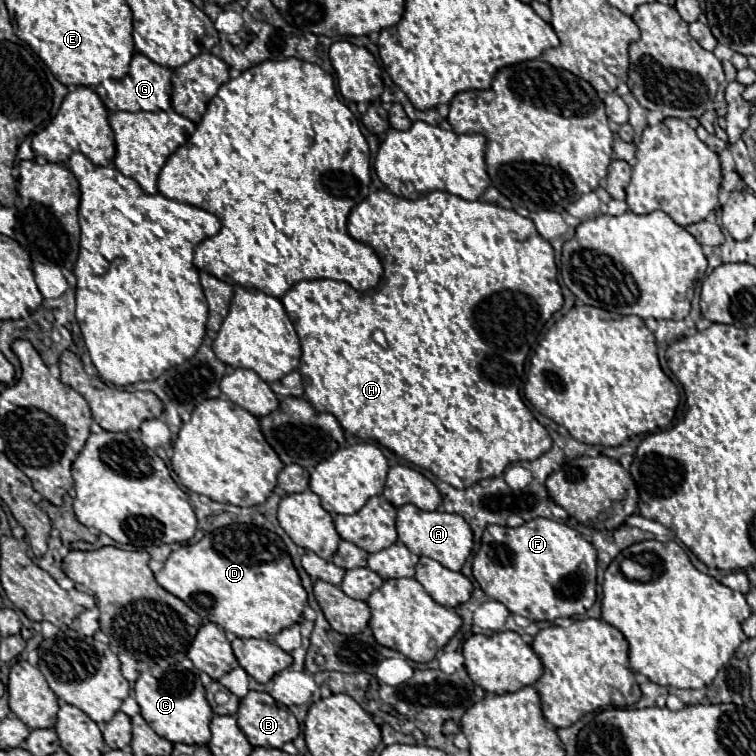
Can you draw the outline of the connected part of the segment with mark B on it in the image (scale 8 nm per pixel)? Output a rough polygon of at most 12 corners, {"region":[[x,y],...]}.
{"region":[[241,698],[237,724],[253,746],[281,748],[299,734],[289,708]]}

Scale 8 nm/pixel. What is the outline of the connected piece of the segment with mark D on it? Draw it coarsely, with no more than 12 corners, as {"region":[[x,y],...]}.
{"region":[[233,524],[155,580],[237,638],[273,640],[307,592],[283,540]]}

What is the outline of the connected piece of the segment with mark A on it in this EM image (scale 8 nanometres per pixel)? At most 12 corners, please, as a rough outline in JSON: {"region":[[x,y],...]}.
{"region":[[397,510],[399,540],[455,572],[473,550],[459,514]]}

